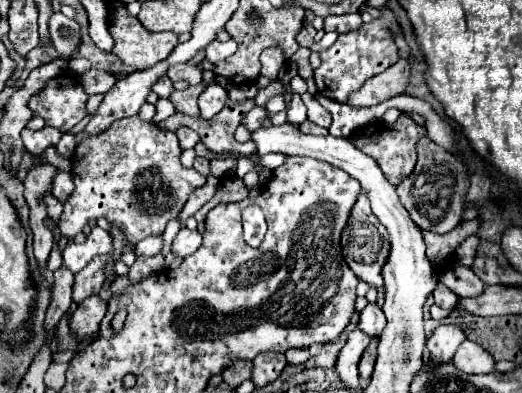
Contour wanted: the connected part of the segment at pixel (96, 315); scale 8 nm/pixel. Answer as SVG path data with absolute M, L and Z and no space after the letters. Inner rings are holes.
M96 294L78 304L76 312L72 314L72 330L76 332L80 342L84 342L90 334L98 332L104 314L106 314L106 302L100 300L100 296Z

